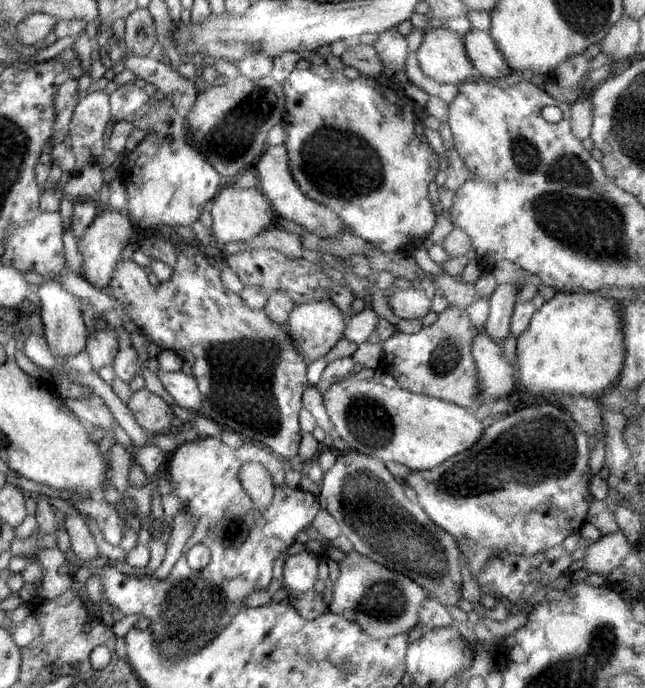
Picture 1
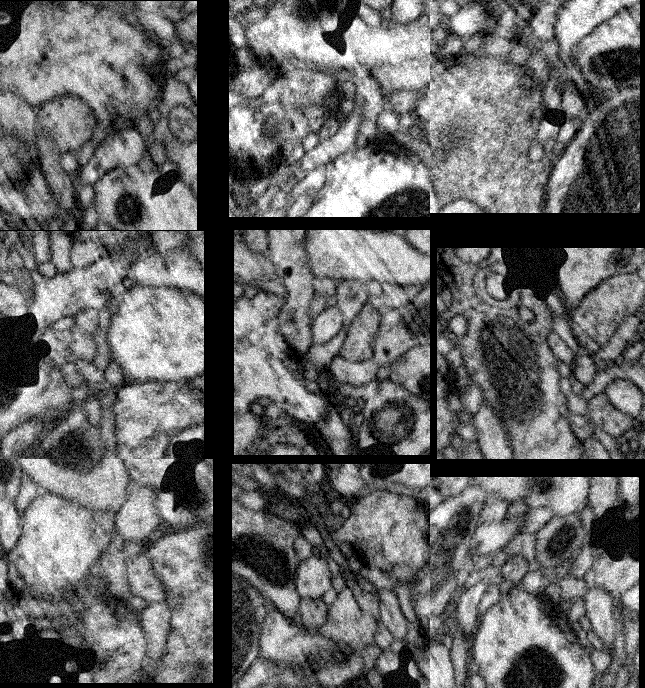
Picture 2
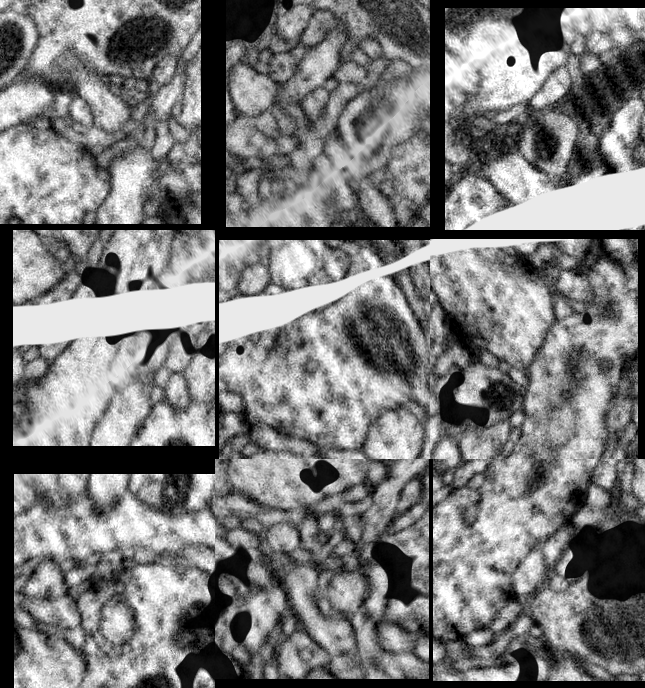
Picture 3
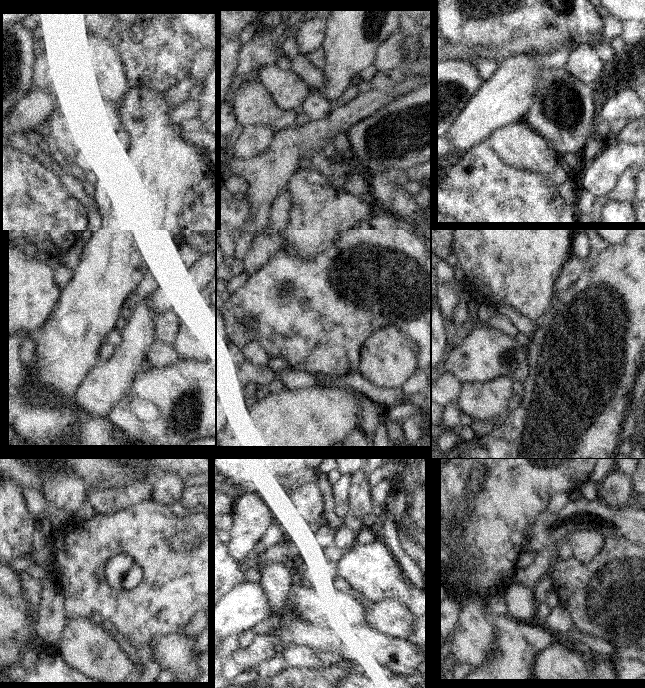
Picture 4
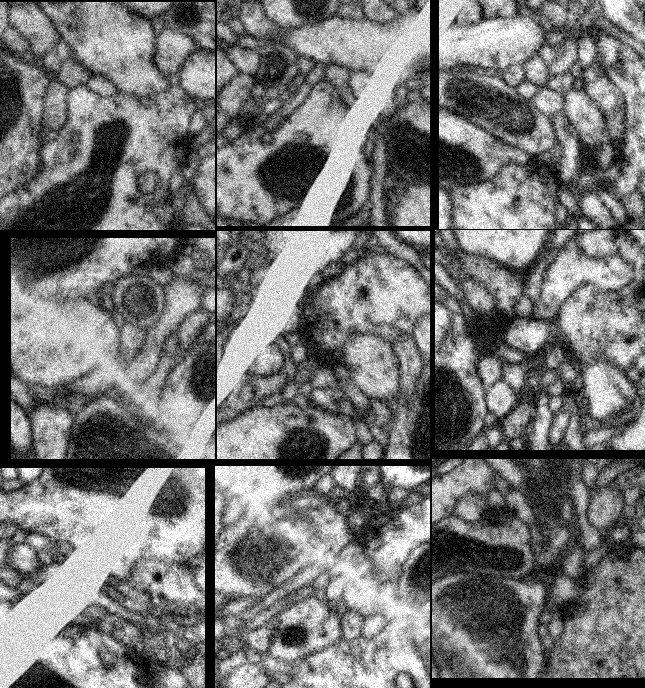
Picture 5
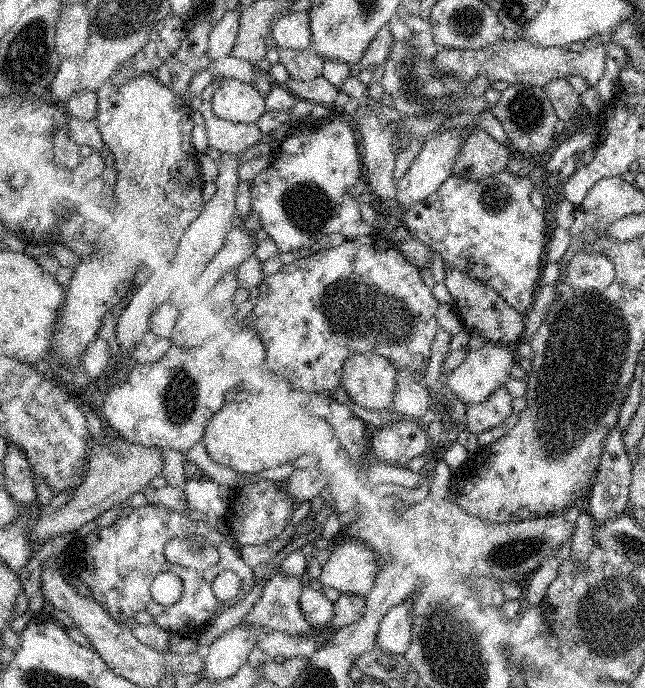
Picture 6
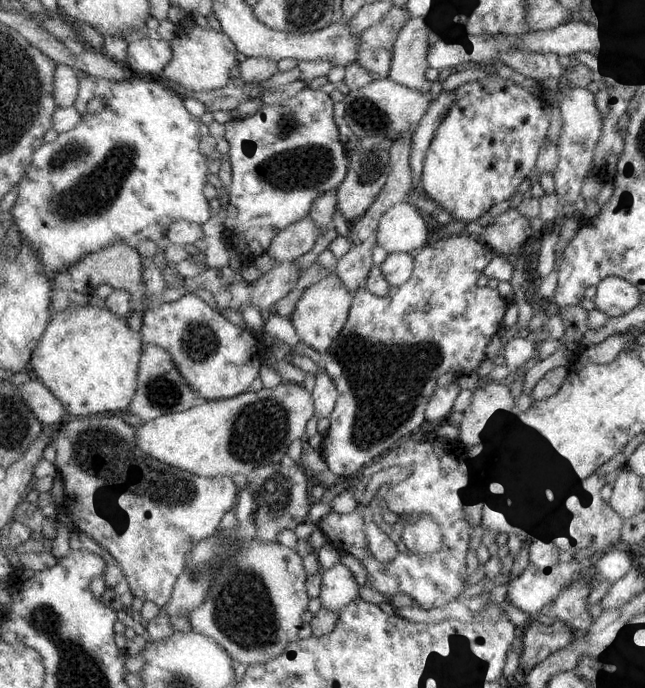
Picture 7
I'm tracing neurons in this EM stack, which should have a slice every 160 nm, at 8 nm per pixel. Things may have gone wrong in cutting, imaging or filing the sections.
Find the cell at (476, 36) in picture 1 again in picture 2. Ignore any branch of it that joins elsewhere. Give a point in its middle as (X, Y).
(8, 522)

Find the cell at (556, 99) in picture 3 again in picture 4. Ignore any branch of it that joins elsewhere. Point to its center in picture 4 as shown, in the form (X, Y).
(583, 62)

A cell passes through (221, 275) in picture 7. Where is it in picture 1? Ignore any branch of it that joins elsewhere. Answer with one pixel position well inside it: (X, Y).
(410, 305)

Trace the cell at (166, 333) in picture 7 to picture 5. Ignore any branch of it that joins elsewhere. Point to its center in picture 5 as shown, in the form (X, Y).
(195, 393)

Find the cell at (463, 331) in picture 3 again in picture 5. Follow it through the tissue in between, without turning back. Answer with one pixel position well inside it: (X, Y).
(508, 224)

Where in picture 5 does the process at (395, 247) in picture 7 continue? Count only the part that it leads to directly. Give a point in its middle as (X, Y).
(418, 211)

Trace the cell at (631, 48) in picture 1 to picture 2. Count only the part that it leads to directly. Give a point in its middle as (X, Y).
(137, 521)

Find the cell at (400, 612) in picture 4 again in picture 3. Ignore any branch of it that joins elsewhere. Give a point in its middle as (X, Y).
(391, 639)

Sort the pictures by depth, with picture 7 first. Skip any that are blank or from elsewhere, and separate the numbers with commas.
7, 1, 5, 2, 6, 4, 3

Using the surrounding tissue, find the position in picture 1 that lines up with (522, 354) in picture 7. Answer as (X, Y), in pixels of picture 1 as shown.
(111, 356)

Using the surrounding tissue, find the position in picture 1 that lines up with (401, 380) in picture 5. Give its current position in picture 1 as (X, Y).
(279, 354)

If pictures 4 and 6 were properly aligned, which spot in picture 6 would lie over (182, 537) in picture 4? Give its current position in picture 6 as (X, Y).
(192, 544)

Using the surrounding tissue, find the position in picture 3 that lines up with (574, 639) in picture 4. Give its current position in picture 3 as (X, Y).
(559, 668)

